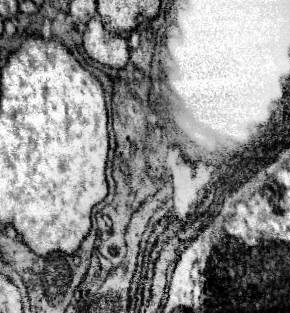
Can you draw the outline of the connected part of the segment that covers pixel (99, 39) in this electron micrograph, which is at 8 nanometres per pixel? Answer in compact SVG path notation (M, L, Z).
M92 18L84 32L84 50L86 54L102 66L122 70L130 60L128 44L122 34L110 34L104 30L100 18Z

